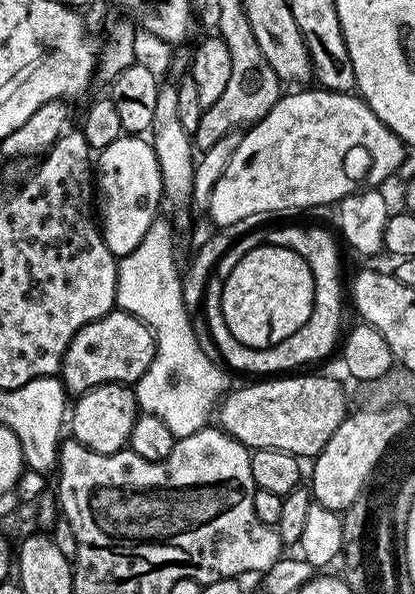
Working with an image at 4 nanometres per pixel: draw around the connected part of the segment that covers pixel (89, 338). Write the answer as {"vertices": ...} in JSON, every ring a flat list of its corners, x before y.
{"vertices":[[113,309,111,314,83,326,70,340,62,367,64,389,69,395,79,396,107,382,135,384,150,368,155,351,156,341,147,324,124,310]]}

